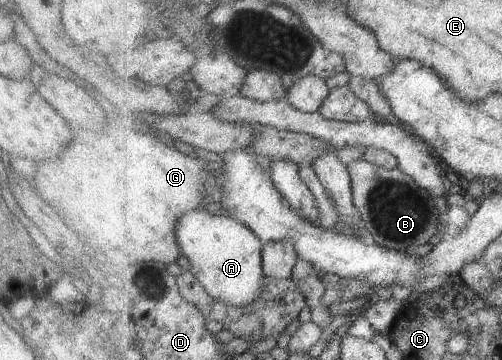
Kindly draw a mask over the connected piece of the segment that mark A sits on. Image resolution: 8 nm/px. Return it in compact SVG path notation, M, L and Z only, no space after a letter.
M207 210L191 211L179 219L177 237L192 272L202 282L204 294L228 306L242 308L253 305L261 297L266 276L262 261L265 242L243 222Z

